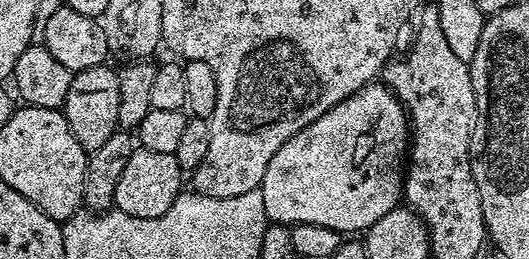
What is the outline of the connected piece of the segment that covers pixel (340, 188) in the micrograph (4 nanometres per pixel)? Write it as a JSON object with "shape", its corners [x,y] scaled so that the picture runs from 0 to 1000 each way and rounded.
{"shape":[[[715,313],[698,320],[694,336],[682,336],[665,375],[643,390],[628,421],[620,421],[620,436],[597,452],[597,467],[590,467],[590,483],[567,498],[567,514],[560,514],[560,529],[537,544],[537,560],[529,560],[529,575],[522,575],[514,622],[507,622],[507,653],[499,668],[491,726],[499,761],[499,822],[505,849],[510,861],[531,861],[535,869],[554,869],[558,861],[612,869],[620,884],[648,900],[660,900],[660,892],[694,896],[703,869],[711,865],[711,853],[716,853],[718,838],[726,838],[745,799],[754,795],[756,772],[762,764],[764,680],[771,641],[773,564],[775,494],[771,486],[767,432],[762,429],[760,398],[745,371],[743,351]]]}

